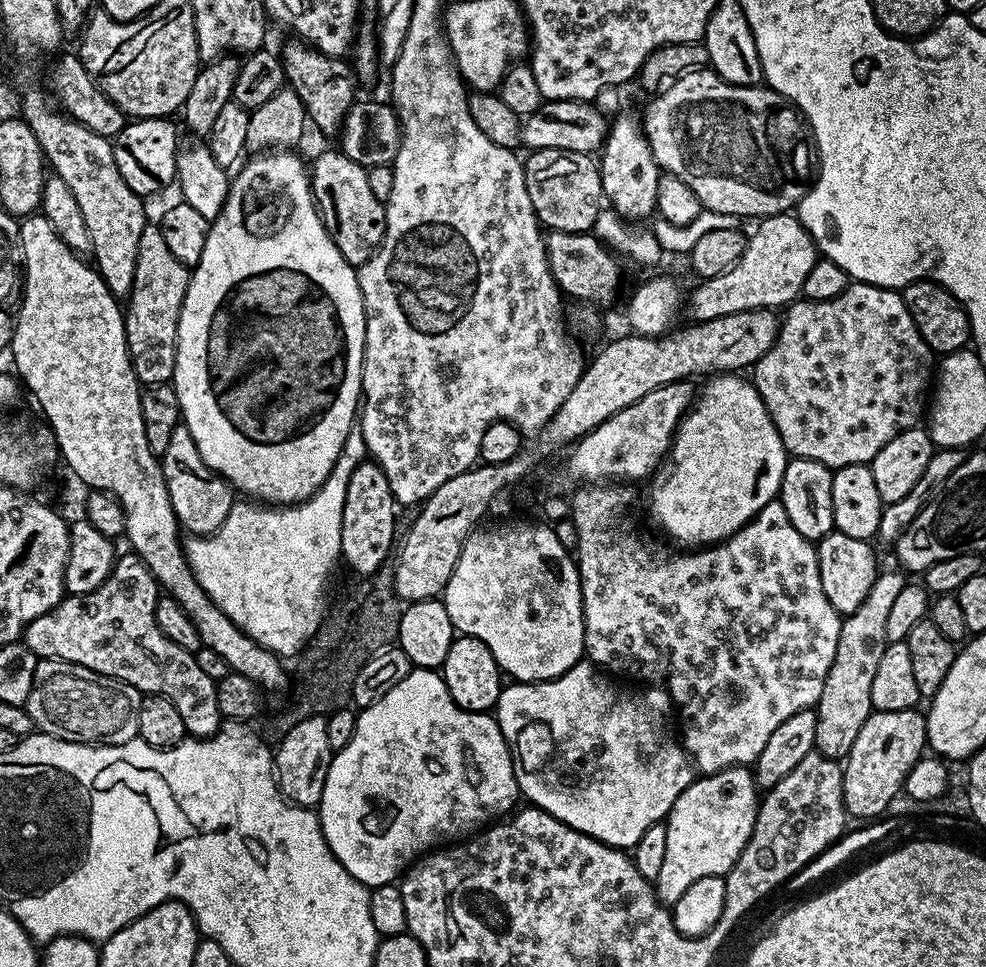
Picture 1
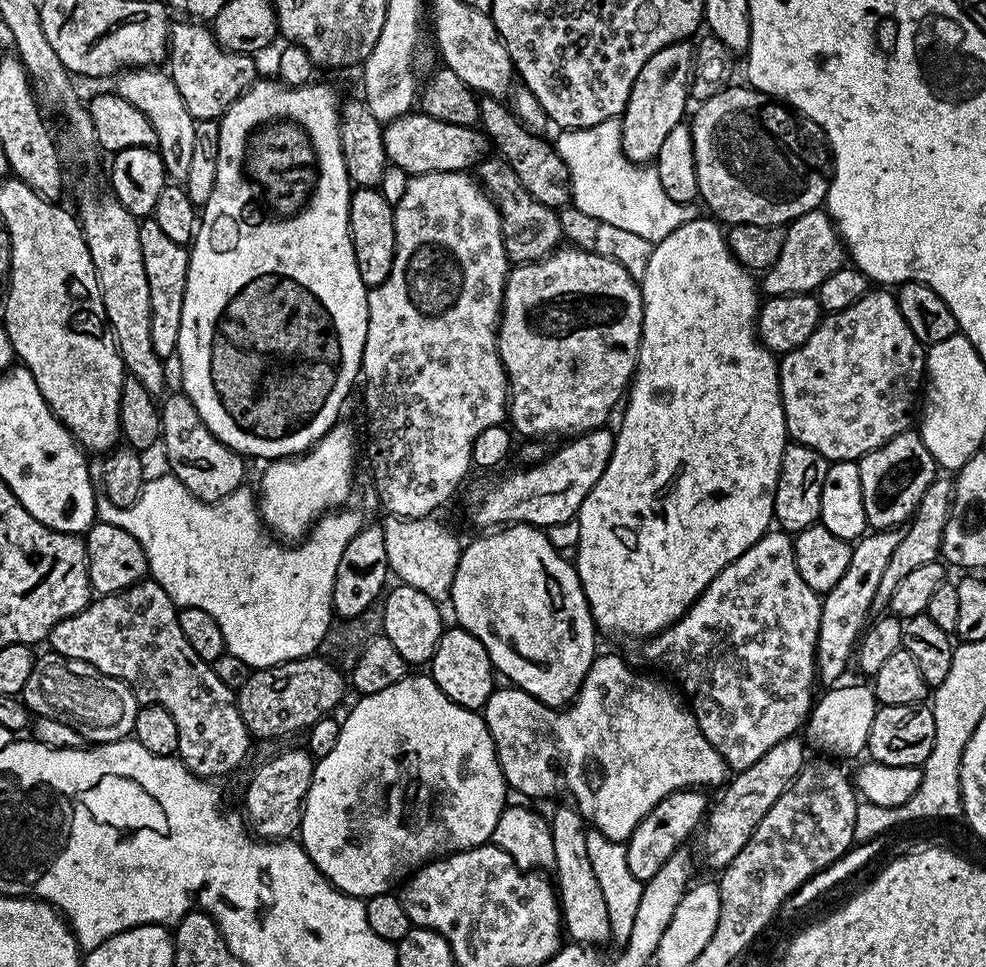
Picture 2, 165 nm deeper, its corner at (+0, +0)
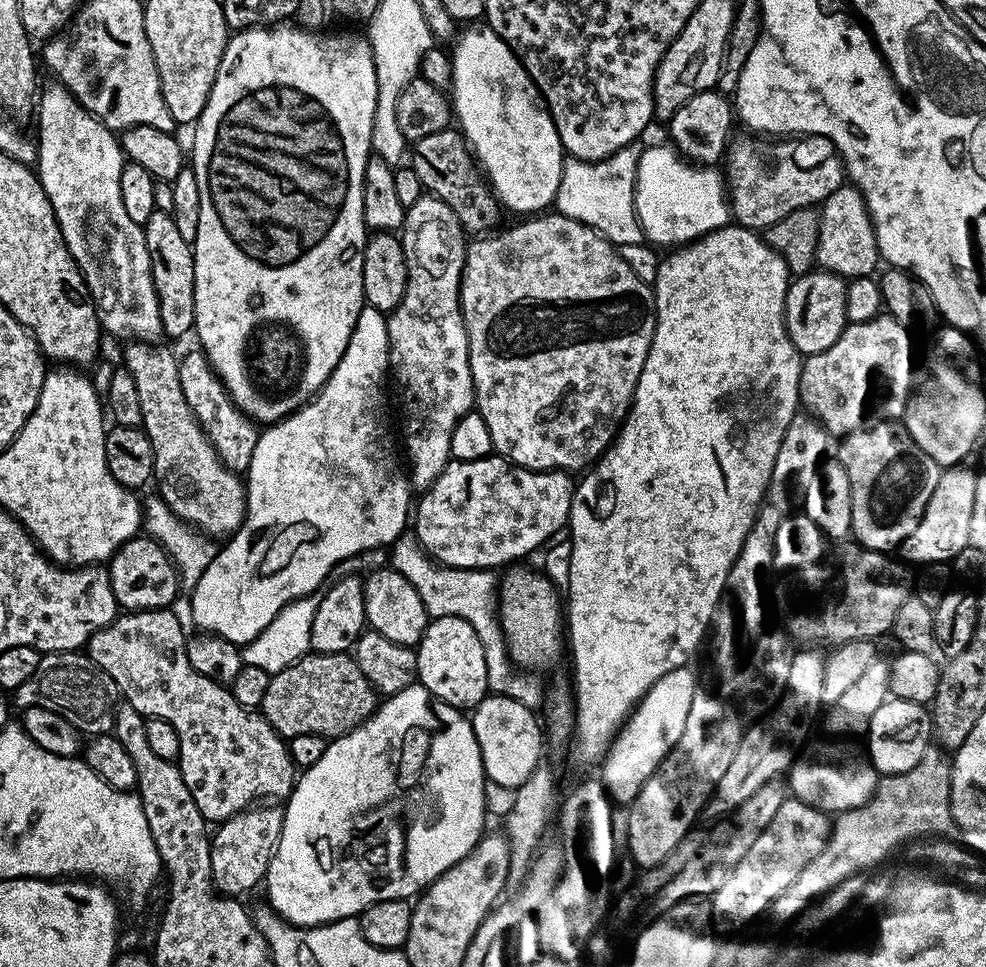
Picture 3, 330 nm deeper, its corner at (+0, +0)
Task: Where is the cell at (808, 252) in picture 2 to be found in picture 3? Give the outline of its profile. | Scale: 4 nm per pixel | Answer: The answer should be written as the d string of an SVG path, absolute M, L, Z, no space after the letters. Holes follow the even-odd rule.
M845 182L838 190L834 190L834 194L830 194L830 198L819 205L818 211L820 225L816 264L823 271L837 272L845 278L873 275L882 264L878 238L874 234L872 216L868 212L864 195L857 190L855 184Z

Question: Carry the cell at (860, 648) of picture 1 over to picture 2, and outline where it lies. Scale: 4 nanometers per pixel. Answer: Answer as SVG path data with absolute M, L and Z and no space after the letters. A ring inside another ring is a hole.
M937 475L936 479L930 482L926 494L922 494L922 502L916 507L915 514L912 515L912 519L903 529L902 542L898 542L898 547L894 549L894 555L891 556L886 570L882 573L882 583L878 585L878 594L874 594L873 609L887 609L894 598L894 590L898 590L898 585L910 573L927 564L937 563L941 559L940 547L944 541L944 527L949 514L952 512L954 499L953 481L949 477L947 480L944 476L947 475Z

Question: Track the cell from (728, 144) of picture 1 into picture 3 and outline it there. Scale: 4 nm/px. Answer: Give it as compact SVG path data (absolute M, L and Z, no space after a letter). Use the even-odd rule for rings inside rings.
M756 134L731 137L726 149L726 195L730 201L730 212L735 223L742 228L763 230L769 228L778 218L786 218L786 214L794 214L794 210L802 210L823 204L834 190L838 190L846 182L846 169L840 152L834 142L825 136L802 136L799 138L761 138Z

